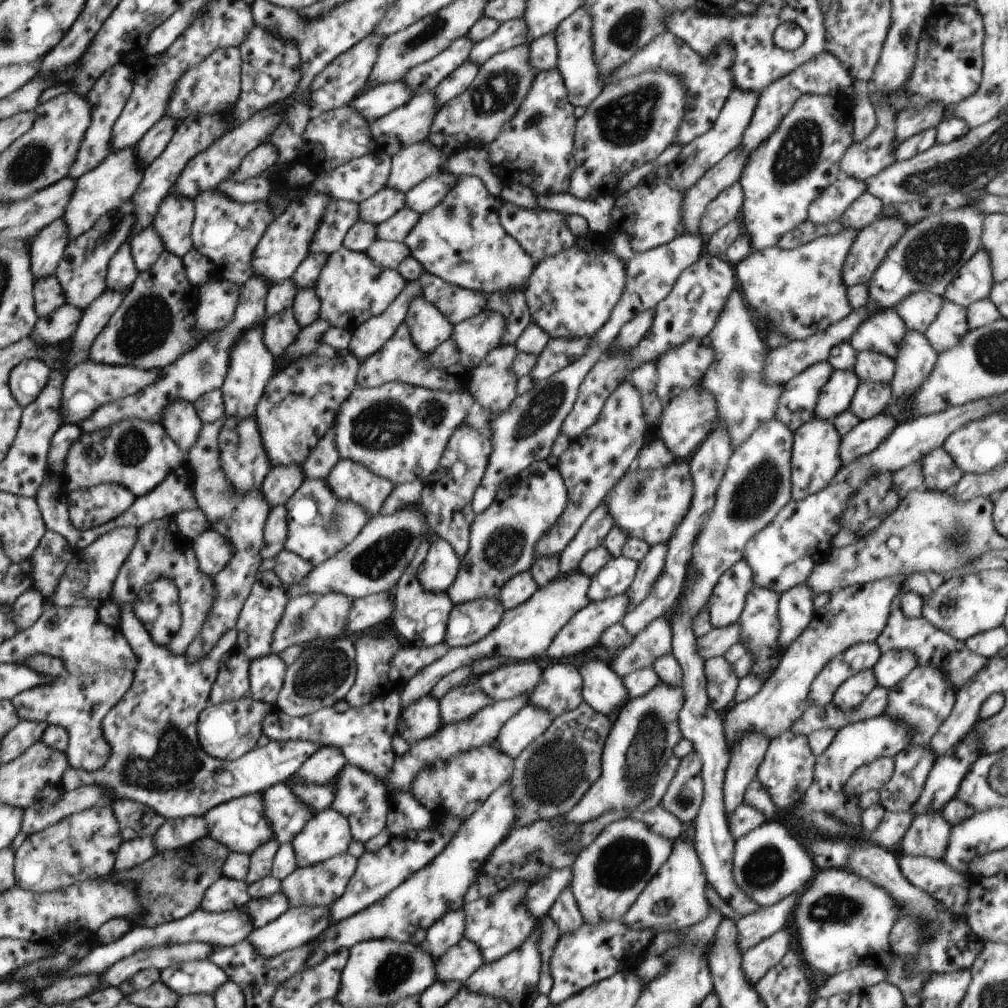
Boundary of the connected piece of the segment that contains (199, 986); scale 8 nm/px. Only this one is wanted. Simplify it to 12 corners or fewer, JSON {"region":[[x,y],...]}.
{"region":[[212,961],[160,971],[179,996],[213,994],[229,980]]}

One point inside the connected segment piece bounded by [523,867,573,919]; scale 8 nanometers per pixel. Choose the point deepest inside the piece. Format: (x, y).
(539, 898)

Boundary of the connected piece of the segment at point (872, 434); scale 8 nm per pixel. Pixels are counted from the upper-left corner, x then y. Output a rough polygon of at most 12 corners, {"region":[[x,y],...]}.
{"region":[[886,410],[841,437],[843,465],[871,453],[897,424]]}

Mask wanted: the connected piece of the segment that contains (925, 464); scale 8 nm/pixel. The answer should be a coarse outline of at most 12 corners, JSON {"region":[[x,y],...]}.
{"region":[[942,448],[920,464],[924,487],[952,491],[964,474]]}

